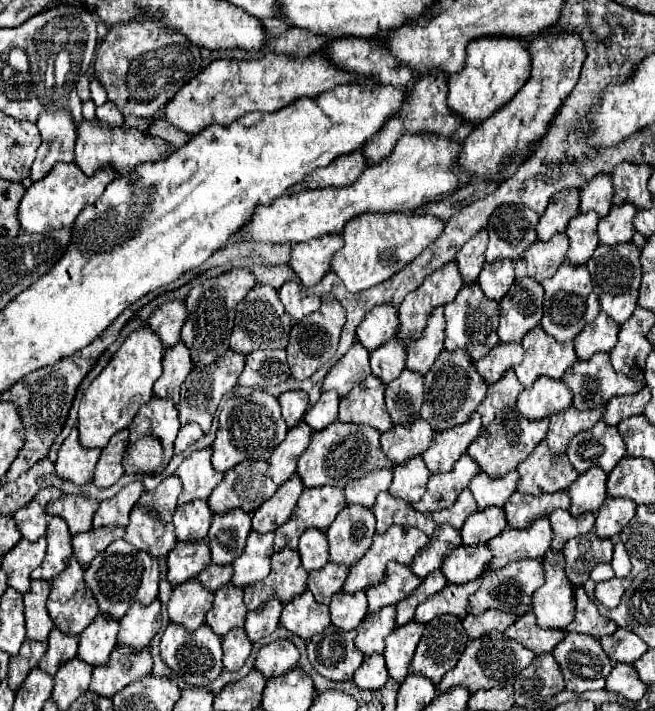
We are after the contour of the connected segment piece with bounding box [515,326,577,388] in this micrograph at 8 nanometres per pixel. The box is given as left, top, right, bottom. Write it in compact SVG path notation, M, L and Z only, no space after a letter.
M541 326L529 330L523 338L523 362L515 368L515 374L523 388L531 388L539 376L559 380L567 368L577 362L573 342L557 342L545 334Z

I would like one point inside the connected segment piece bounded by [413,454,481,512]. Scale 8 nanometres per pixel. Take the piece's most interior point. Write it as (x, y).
(442, 490)

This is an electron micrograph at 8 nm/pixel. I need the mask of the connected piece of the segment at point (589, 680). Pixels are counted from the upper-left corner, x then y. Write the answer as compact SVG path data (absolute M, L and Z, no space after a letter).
M565 632L565 638L553 648L551 654L555 656L555 660L559 662L559 666L563 670L567 690L581 694L581 692L587 692L587 690L605 688L605 678L609 676L613 664L607 658L607 654L601 650L601 644L599 644L597 638L585 636L585 634L575 634L575 632Z

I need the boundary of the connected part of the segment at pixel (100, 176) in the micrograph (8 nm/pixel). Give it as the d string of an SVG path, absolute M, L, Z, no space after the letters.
M69 162L69 164L57 164L45 178L33 182L19 208L17 208L17 220L19 220L19 226L23 232L27 234L41 234L41 232L49 232L49 230L59 230L59 228L65 228L65 226L73 226L75 218L79 216L79 212L93 204L93 200L97 200L105 186L113 180L113 172L109 172L105 168L105 172L97 172L97 176L85 176L81 172L81 168L77 168L75 162Z

